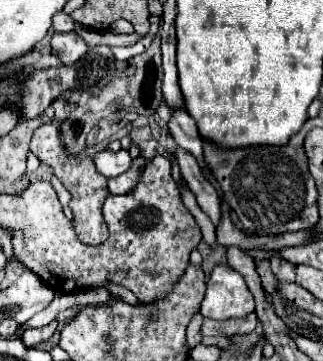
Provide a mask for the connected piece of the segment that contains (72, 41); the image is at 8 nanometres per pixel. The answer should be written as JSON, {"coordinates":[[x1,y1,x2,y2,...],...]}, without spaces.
{"coordinates":[[74,31,54,33,52,51,62,65,74,65,78,59,82,59,88,53,88,45]]}

